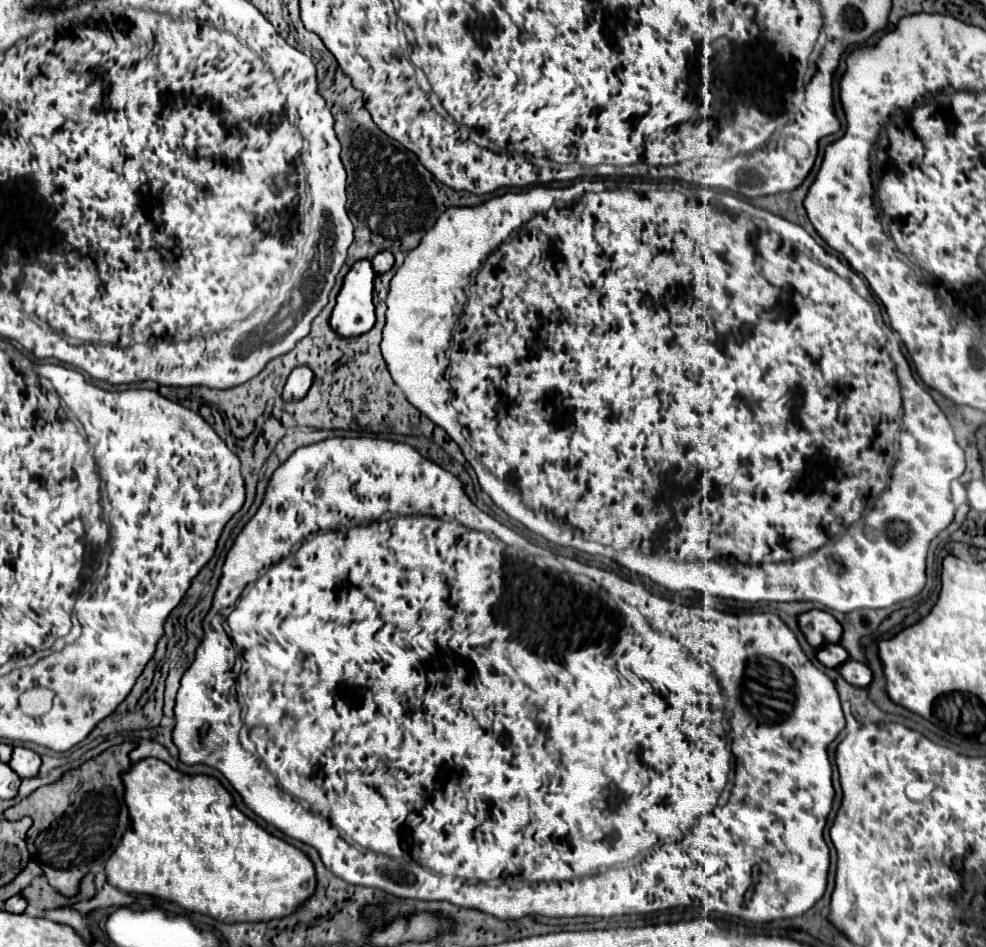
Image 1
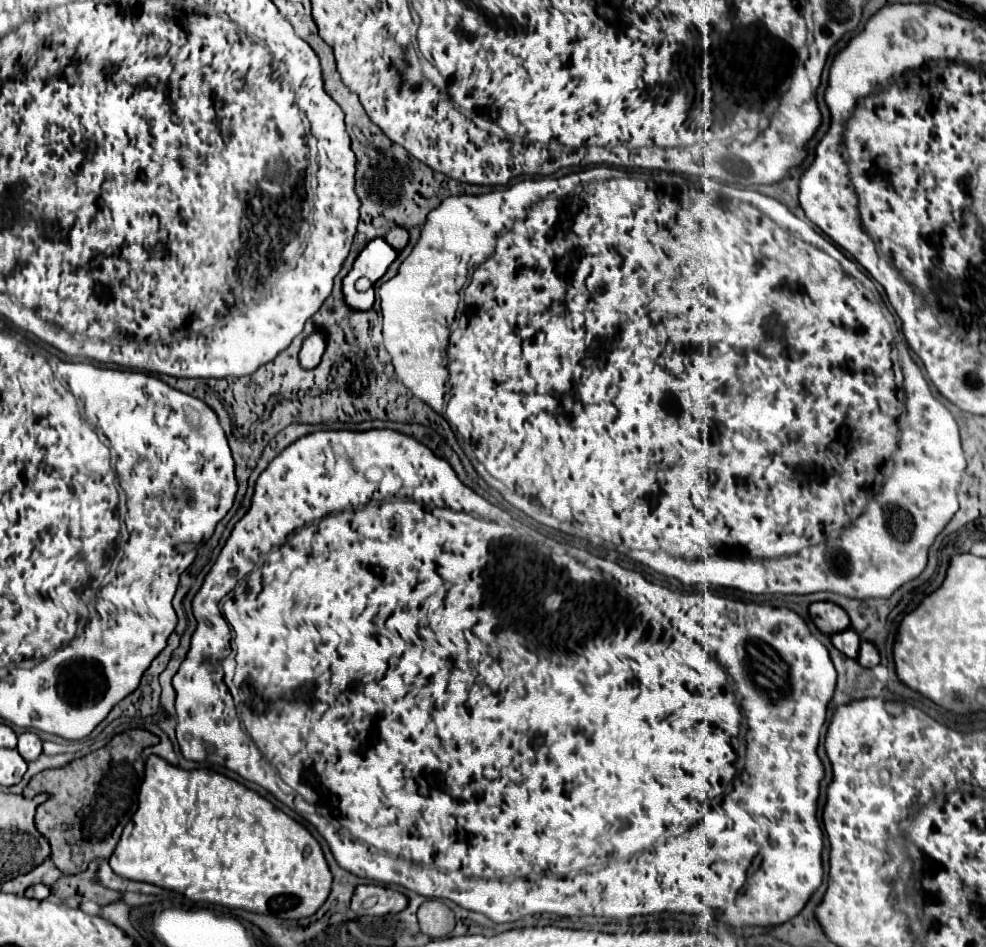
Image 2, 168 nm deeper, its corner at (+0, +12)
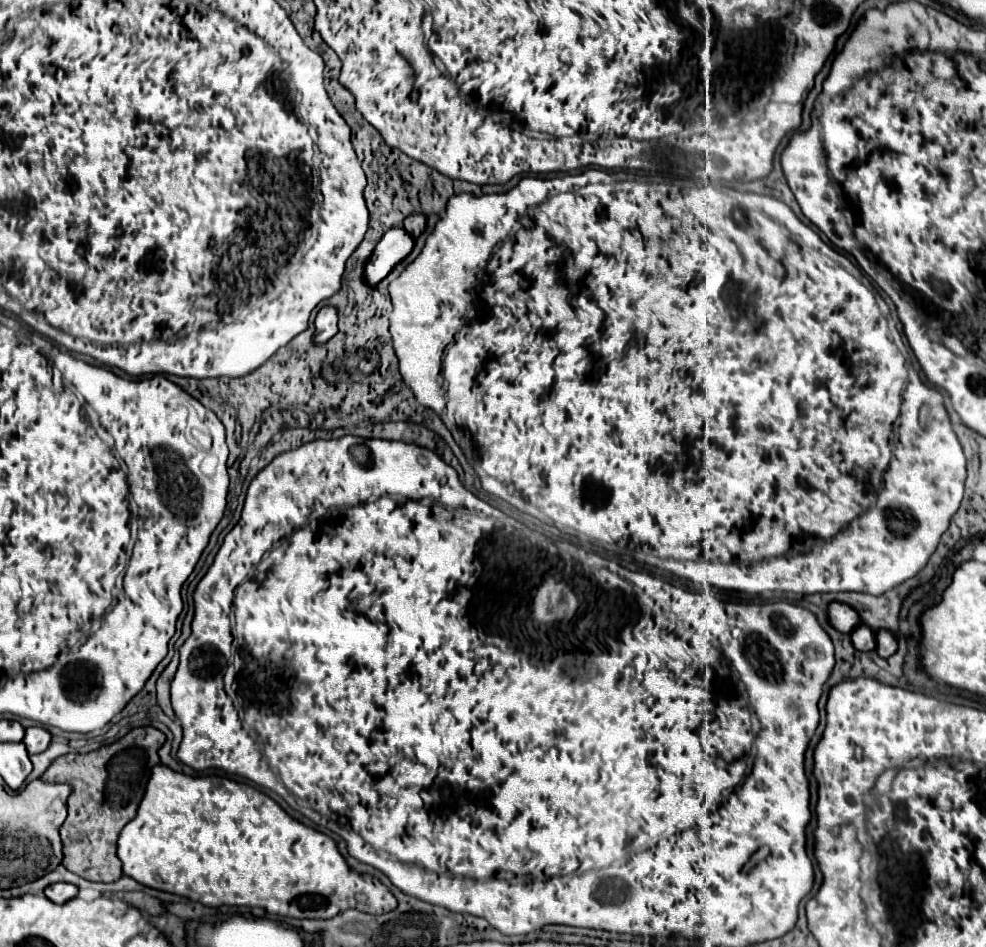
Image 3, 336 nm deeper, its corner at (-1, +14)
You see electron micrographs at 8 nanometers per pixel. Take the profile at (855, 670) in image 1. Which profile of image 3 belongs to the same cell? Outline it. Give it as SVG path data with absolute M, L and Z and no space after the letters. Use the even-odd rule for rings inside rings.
M879 630L877 632L877 654L881 658L889 658L897 652L897 636L889 630Z

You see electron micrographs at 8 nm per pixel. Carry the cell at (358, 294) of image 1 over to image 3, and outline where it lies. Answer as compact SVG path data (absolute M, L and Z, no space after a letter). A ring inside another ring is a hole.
M391 228L373 254L369 256L367 264L389 264L389 272L393 270L395 264L399 264L415 246L415 240L411 234L407 234L403 228Z

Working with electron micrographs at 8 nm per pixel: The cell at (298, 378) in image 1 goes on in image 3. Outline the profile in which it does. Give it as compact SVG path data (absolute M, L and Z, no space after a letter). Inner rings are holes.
M323 306L315 318L315 342L323 344L329 338L337 334L337 308L335 306Z

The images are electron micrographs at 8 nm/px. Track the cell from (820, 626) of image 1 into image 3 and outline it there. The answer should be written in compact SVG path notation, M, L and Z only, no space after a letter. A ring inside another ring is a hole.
M829 604L829 622L839 630L839 632L853 632L853 628L857 628L861 624L861 618L857 614L857 610L853 610L847 604Z

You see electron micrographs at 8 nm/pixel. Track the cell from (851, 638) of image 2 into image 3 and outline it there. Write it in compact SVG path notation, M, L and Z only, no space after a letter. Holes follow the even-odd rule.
M861 624L857 626L857 630L851 632L851 640L853 640L853 646L861 652L867 652L867 650L875 650L877 646L877 640L875 640L875 630L871 630L869 626Z

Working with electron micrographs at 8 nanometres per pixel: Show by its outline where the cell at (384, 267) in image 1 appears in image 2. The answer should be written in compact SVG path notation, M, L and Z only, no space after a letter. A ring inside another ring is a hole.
M392 228L392 230L384 236L384 240L388 240L388 244L390 244L394 250L402 250L402 248L406 246L406 242L408 242L408 232L406 232L404 228Z

